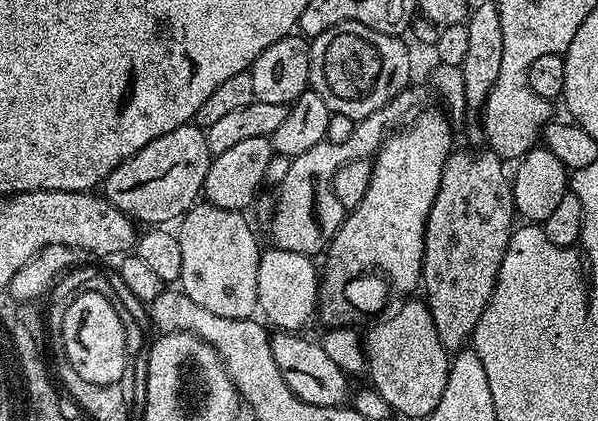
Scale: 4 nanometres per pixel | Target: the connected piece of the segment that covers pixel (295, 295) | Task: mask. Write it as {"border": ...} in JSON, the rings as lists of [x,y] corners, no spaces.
{"border":[[[269,247],[260,252],[257,269],[257,297],[260,314],[264,320],[276,330],[295,333],[313,315],[318,304],[321,290],[319,271],[315,269],[314,260],[291,250]]]}

